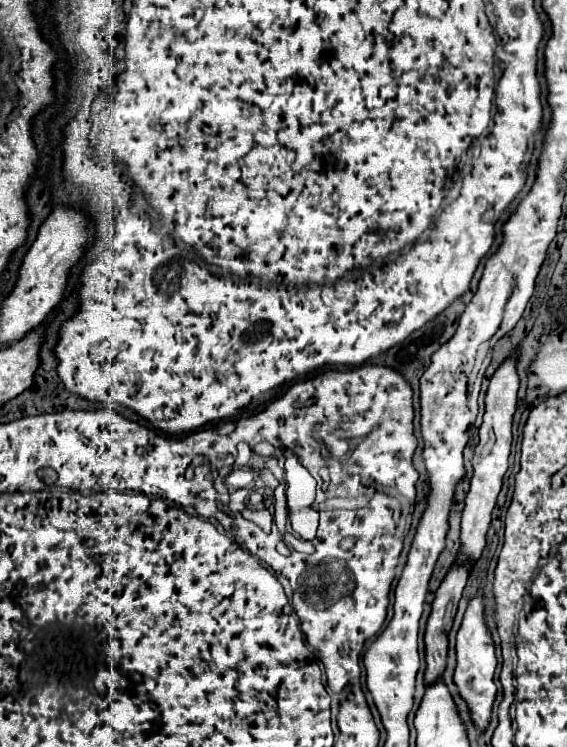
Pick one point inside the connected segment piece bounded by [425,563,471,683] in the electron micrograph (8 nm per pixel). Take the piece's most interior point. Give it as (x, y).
(445, 605)

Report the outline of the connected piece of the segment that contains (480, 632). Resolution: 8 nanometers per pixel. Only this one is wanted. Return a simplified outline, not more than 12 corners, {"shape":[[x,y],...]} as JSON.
{"shape":[[483,595],[457,633],[455,683],[479,731],[495,701],[495,643]]}

